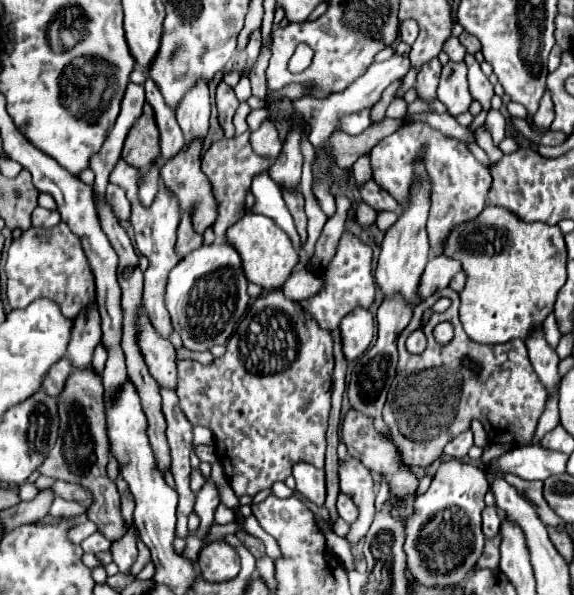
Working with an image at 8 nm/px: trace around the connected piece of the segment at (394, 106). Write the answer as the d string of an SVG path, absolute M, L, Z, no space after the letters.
M393 100L391 106L387 108L387 116L403 120L407 116L407 104L405 104L405 100Z

